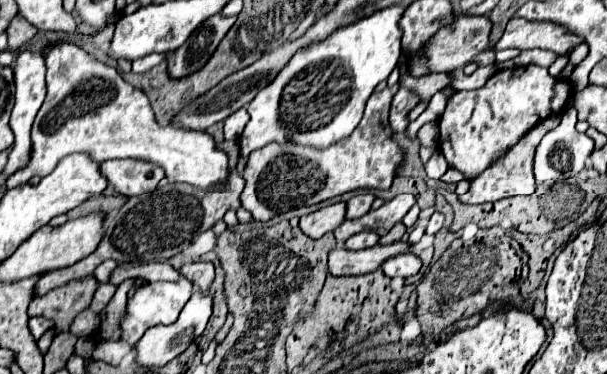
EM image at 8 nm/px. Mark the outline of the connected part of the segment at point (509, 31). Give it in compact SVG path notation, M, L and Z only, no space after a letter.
M512 18L502 34L502 40L496 44L494 50L504 48L518 48L518 50L552 50L558 56L571 53L584 38L568 32L564 26L556 22L528 22L520 18Z

